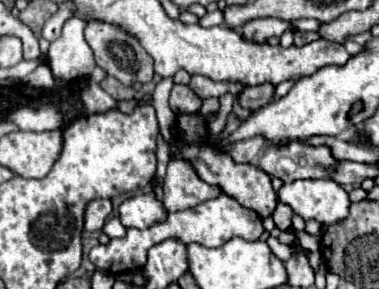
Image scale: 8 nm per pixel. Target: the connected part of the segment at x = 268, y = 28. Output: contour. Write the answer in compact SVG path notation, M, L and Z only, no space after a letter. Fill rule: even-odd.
M265 17L265 19L251 19L247 21L241 31L247 31L247 35L251 35L251 39L269 39L269 37L281 37L285 31L293 31L293 25L289 21L283 19L273 19L273 17Z

